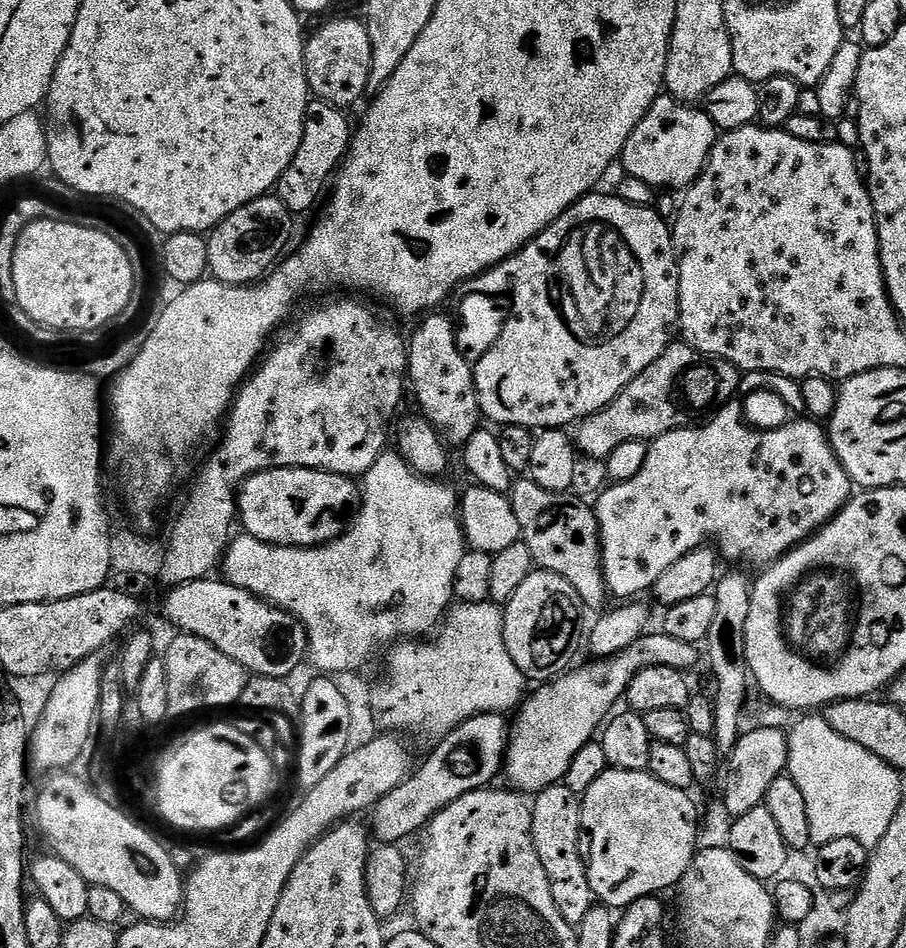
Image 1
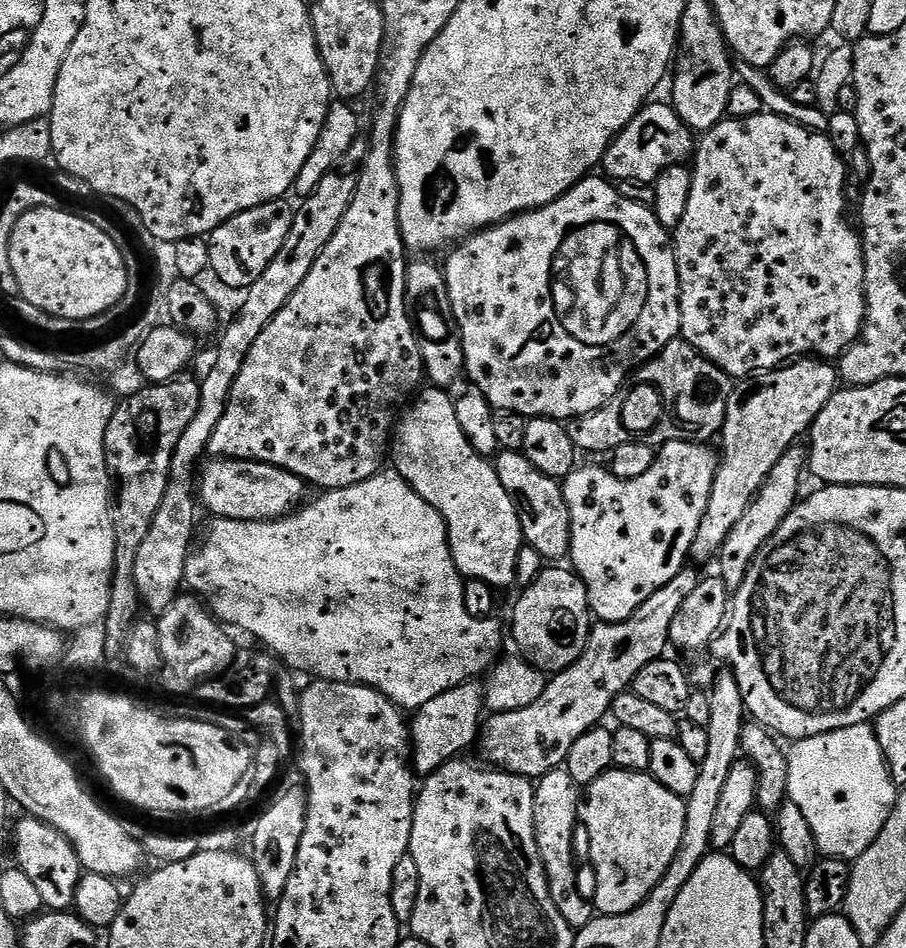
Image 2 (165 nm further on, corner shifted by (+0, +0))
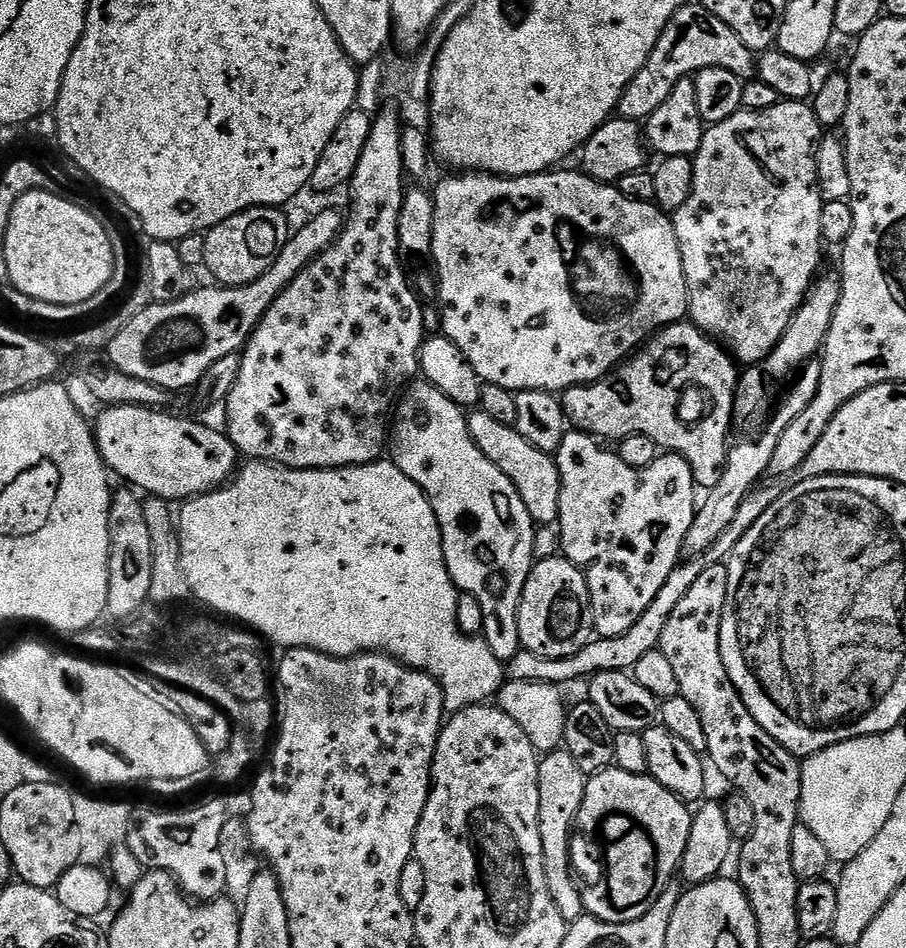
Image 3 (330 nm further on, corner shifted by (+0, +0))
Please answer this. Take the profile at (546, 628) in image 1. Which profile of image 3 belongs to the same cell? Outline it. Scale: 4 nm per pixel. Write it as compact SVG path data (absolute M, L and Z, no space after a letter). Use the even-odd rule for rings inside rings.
M560 556L549 560L536 560L533 563L531 574L528 575L526 586L522 590L520 609L518 610L518 634L523 651L533 652L546 659L573 656L578 654L578 650L582 650L582 646L589 644L594 638L592 603L590 602L588 580L583 571L575 568L570 561Z

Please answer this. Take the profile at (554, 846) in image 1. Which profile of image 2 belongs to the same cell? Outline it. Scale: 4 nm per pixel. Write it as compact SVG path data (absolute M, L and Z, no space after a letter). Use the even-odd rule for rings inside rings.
M558 767L537 779L534 787L534 834L538 842L538 854L542 854L542 866L546 870L546 878L550 886L550 898L554 898L554 906L558 906L558 914L566 918L566 922L574 930L586 927L594 919L594 908L586 897L580 893L580 884L576 881L576 832L578 836L578 821L582 803L581 785L570 778L567 767Z

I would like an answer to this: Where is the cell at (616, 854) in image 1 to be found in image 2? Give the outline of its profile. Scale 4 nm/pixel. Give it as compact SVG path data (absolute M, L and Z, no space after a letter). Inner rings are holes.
M609 770L590 785L582 796L579 823L588 835L588 856L596 875L594 908L602 916L621 916L634 910L652 893L666 874L678 846L682 846L682 830L686 826L684 800L662 786L648 772Z

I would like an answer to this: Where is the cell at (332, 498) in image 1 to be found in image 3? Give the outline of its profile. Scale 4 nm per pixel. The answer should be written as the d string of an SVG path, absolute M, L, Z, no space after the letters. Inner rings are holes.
M114 405L105 407L102 412L104 413L94 420L94 435L96 449L104 460L105 468L109 473L116 475L117 472L124 479L121 481L125 485L148 496L157 496L169 502L187 502L194 496L204 496L215 488L225 487L233 479L241 463L241 453L237 452L227 431L220 429L219 432L208 424L183 420L180 417L183 415L173 414L168 410L141 408L138 405Z

